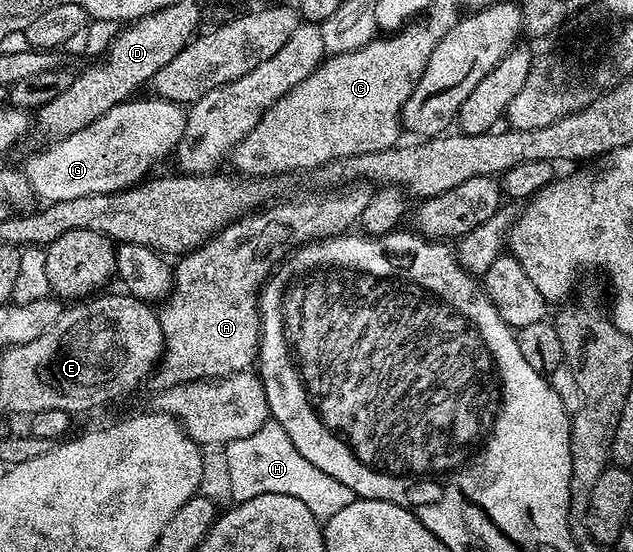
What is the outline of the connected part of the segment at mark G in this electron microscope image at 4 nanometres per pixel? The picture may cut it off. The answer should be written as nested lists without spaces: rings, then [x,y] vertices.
[[[150,97],[117,104],[105,116],[93,120],[93,124],[85,124],[79,132],[52,141],[48,150],[33,155],[25,165],[25,173],[36,199],[60,202],[77,200],[77,196],[130,190],[144,181],[162,158],[174,155],[185,132],[187,110],[178,102]]]

